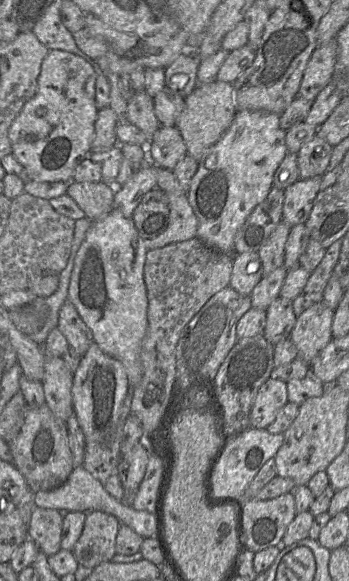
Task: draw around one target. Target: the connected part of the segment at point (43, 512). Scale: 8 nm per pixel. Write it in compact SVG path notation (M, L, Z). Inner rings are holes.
M34 506L28 526L28 539L37 545L47 556L61 550L61 537L64 513L56 509Z

